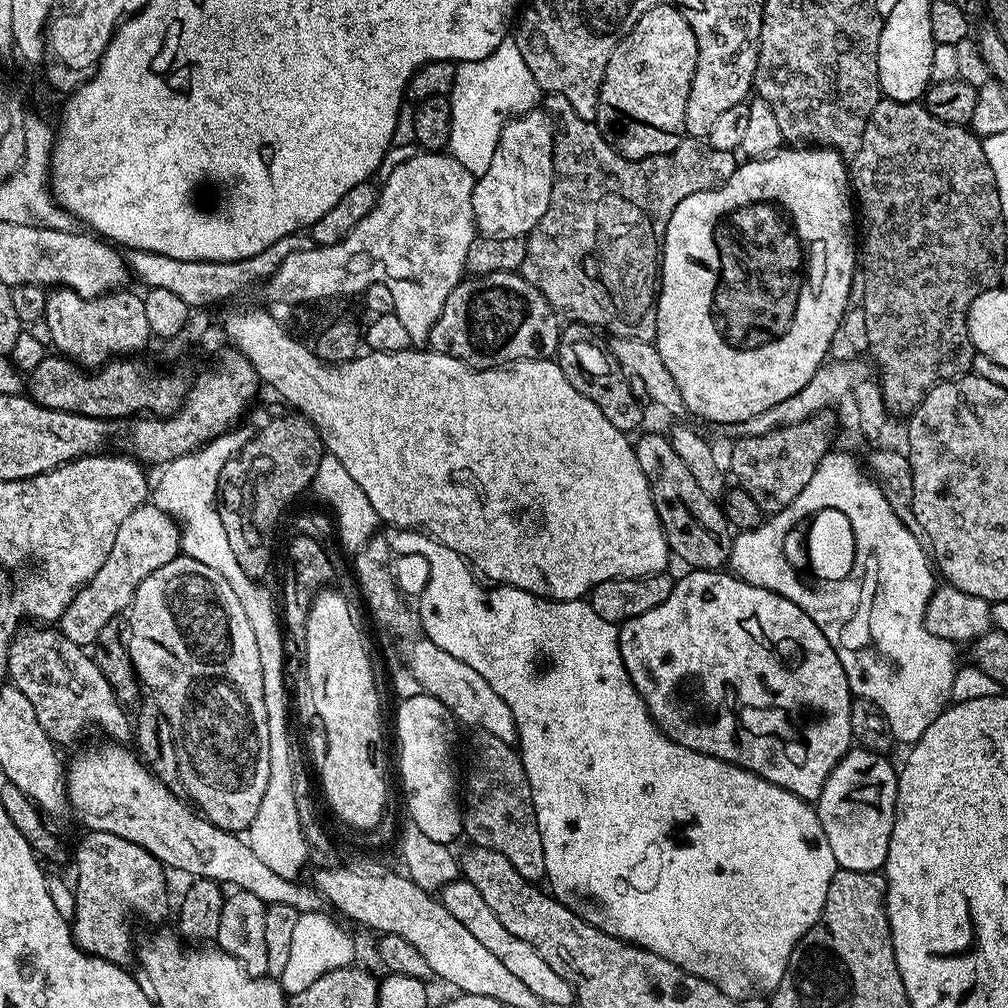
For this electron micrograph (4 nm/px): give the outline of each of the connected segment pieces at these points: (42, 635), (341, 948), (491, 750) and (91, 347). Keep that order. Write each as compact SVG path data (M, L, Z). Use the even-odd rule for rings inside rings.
M24 626L12 639L8 647L8 671L7 679L26 694L26 698L34 705L34 714L38 714L38 722L42 730L57 746L63 744L76 744L84 736L87 728L101 728L108 735L107 739L112 742L128 742L134 736L134 724L124 713L125 705L118 699L116 692L111 688L110 682L103 676L93 657L85 651L81 645L70 642L63 632L52 626Z
M327 911L302 912L298 923L294 925L294 934L290 937L290 954L286 957L286 970L278 977L278 983L285 993L306 990L332 970L349 967L356 956L356 944L352 936L335 920L335 915L327 916Z
M480 732L477 737L472 744L472 765L468 768L468 797L465 795L462 800L463 835L469 836L475 847L506 854L522 878L543 881L546 862L542 834L536 825L532 791L520 753L513 745L502 742L502 738L494 738L494 734Z
M128 290L117 291L114 296L116 301L112 299L113 297L108 294L99 297L100 309L96 309L97 305L91 300L77 299L76 308L70 309L68 316L56 316L55 307L45 308L44 320L52 327L52 340L60 347L57 349L63 355L80 362L89 360L92 363L89 365L96 366L105 359L104 351L112 352L108 354L136 354L132 352L138 351L147 340L150 340L152 331L146 323L143 303L128 304L132 300Z

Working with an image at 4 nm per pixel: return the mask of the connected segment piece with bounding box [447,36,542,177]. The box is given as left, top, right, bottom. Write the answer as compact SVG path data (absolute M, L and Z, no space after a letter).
M509 36L486 58L461 61L448 97L451 102L449 155L470 170L472 176L479 177L490 167L503 127L513 118L535 109L541 101L542 91L516 40Z

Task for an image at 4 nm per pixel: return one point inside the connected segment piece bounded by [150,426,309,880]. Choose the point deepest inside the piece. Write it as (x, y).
(186, 491)

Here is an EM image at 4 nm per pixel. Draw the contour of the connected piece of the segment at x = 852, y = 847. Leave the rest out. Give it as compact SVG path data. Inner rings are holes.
M853 747L836 763L830 778L826 778L826 786L822 786L820 799L815 801L816 817L822 822L822 830L826 830L826 842L830 842L830 850L836 859L837 869L862 870L878 872L883 869L888 857L890 834L896 817L896 778L897 769L892 769L887 755L871 752L868 748Z

